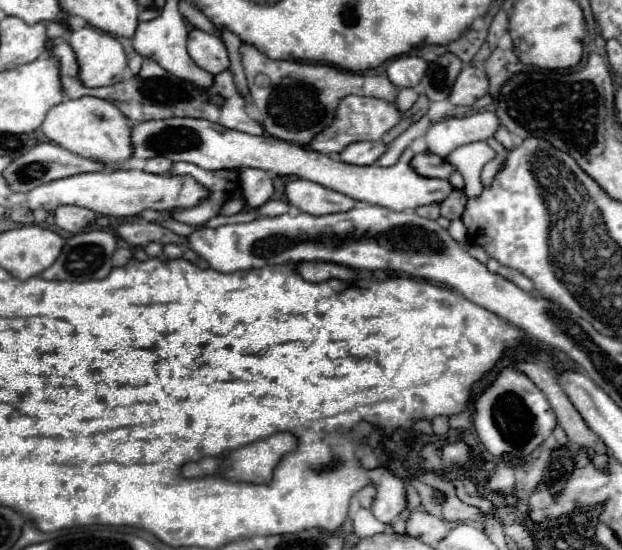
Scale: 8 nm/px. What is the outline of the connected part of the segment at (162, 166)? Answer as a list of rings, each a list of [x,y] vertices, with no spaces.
[[[153,157],[153,159],[149,159],[149,161],[145,163],[143,169],[145,169],[147,173],[167,173],[169,167],[171,167],[171,161],[169,161],[169,159],[165,159],[165,157]]]

